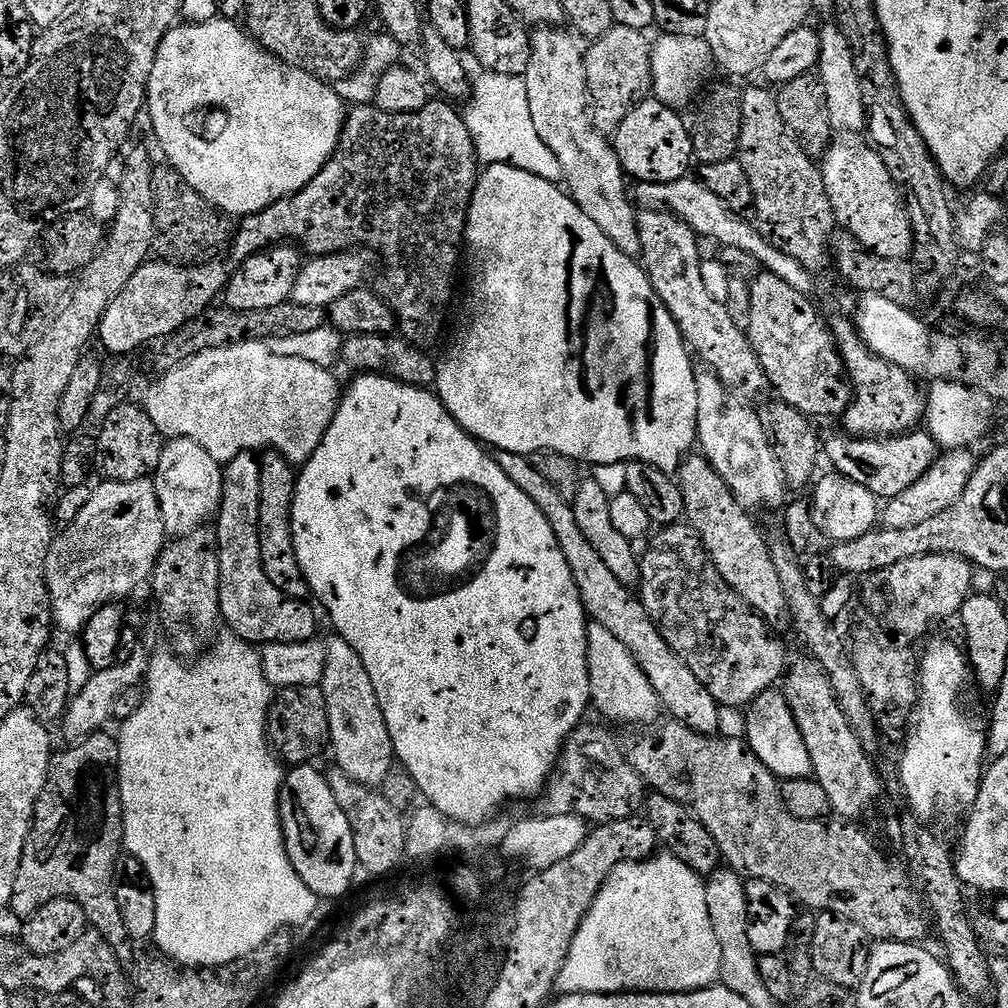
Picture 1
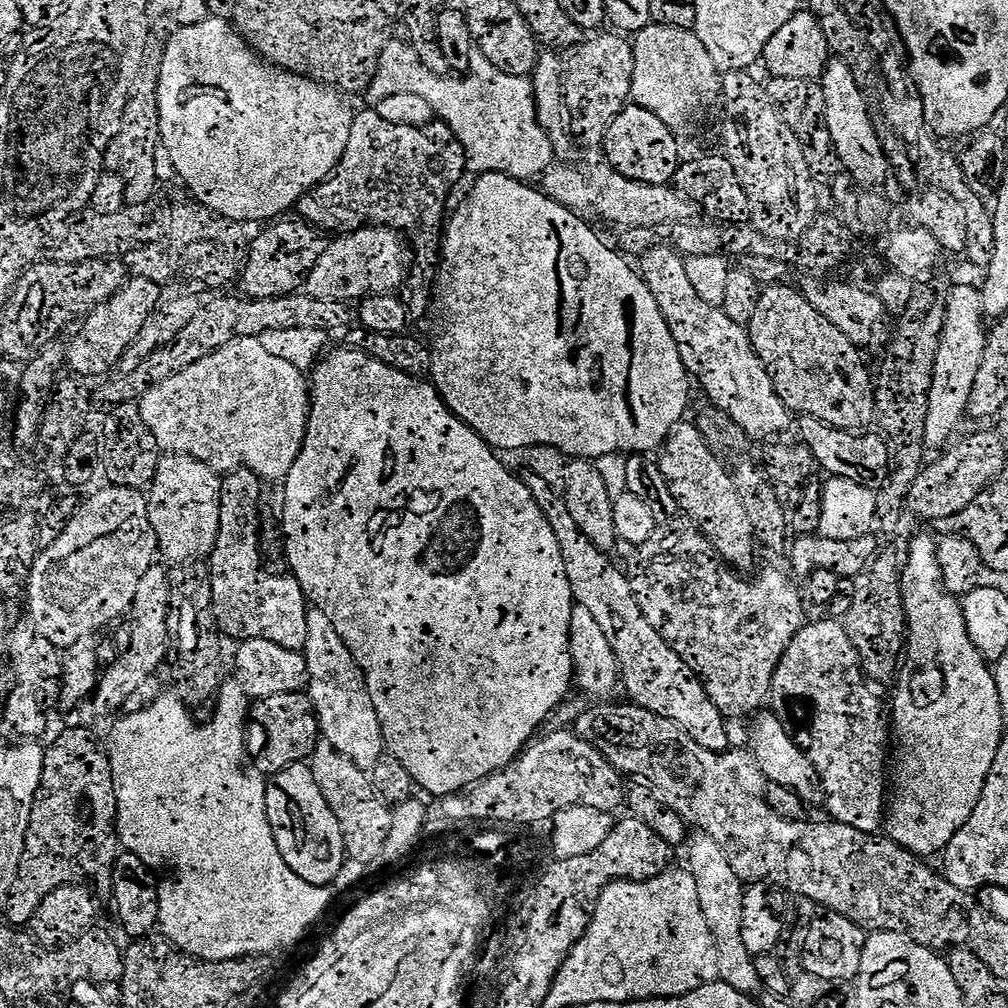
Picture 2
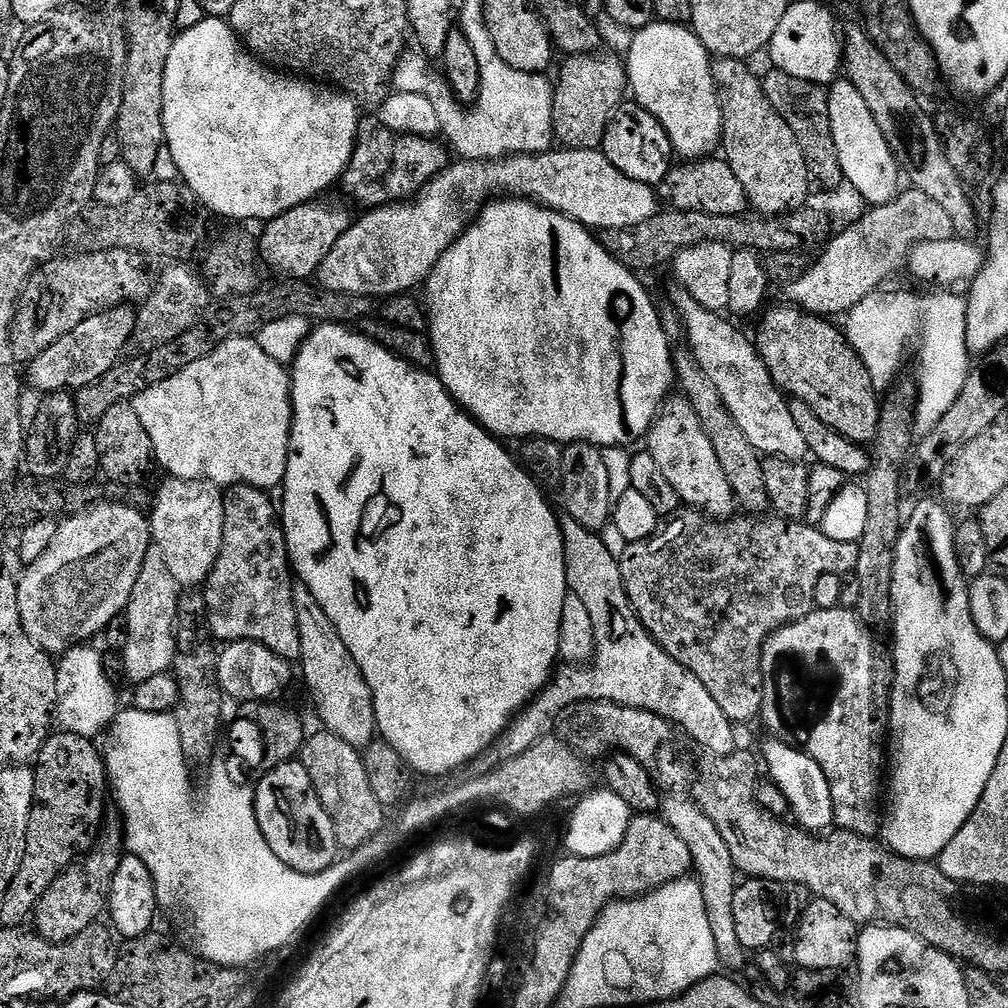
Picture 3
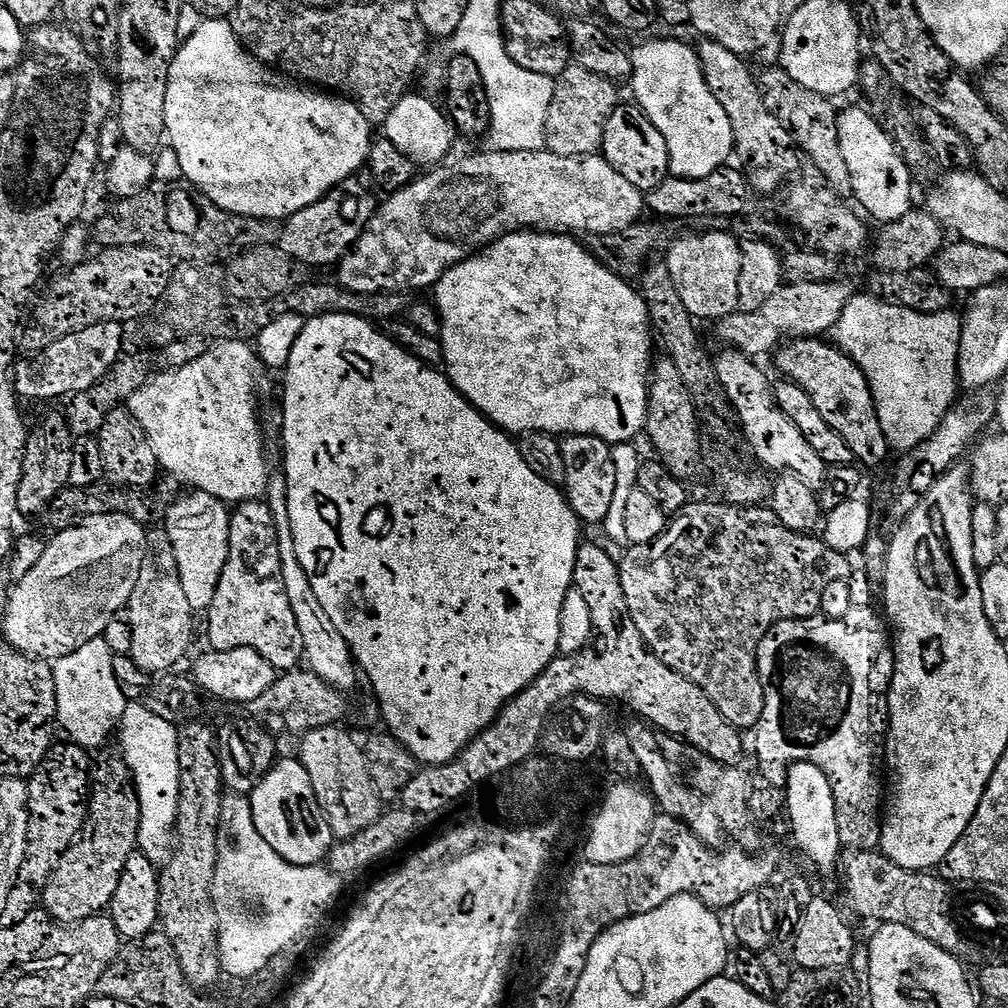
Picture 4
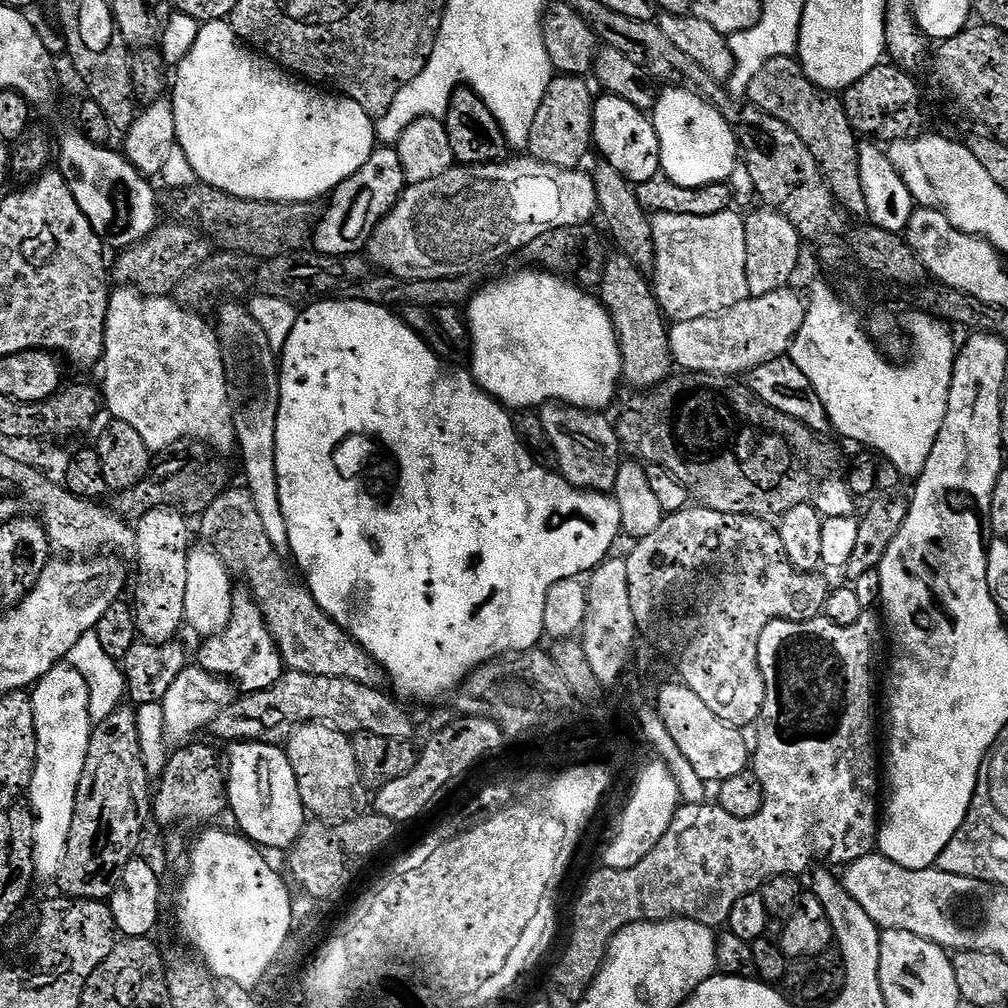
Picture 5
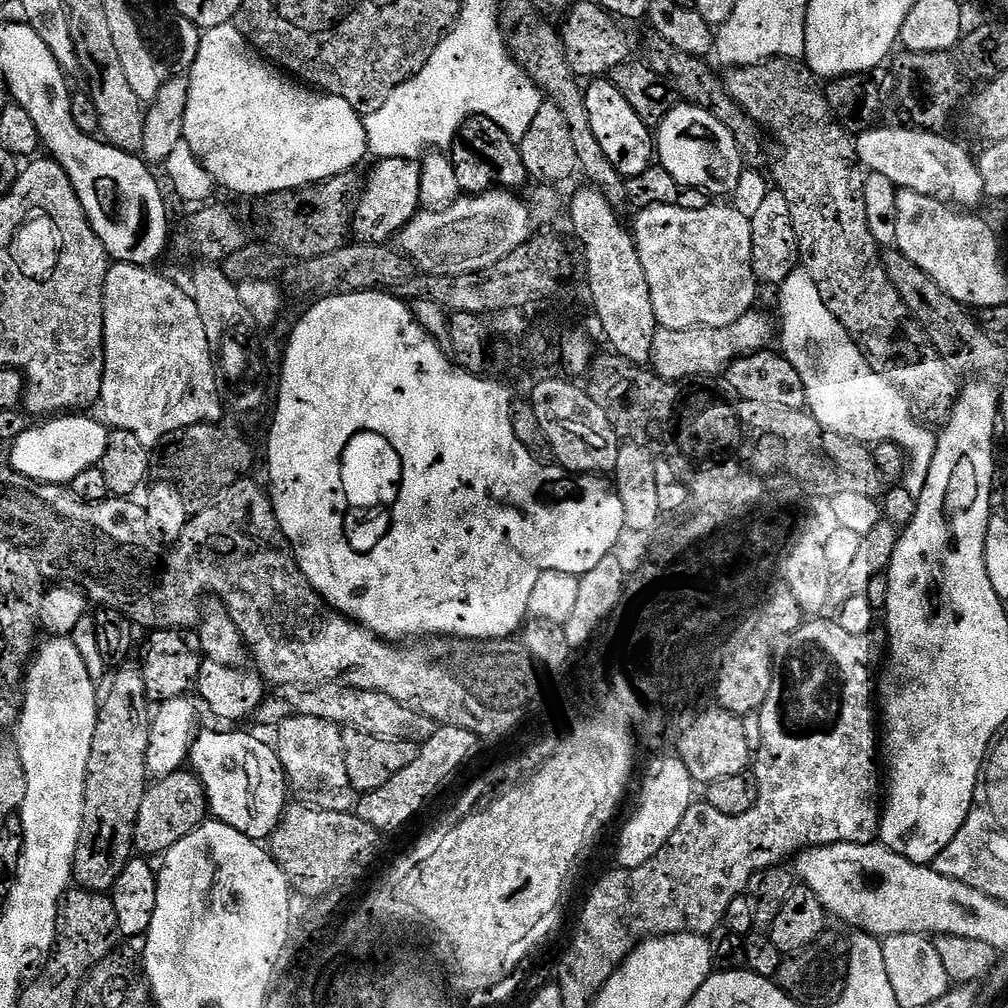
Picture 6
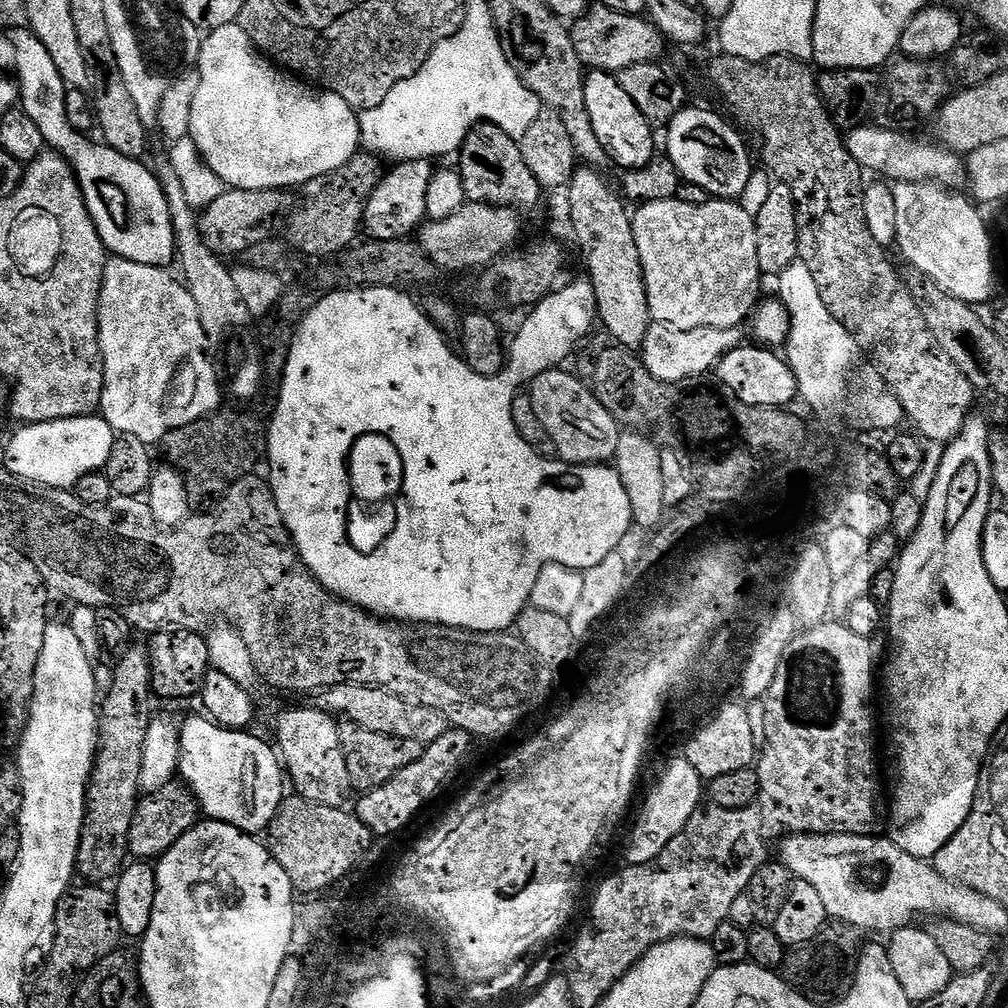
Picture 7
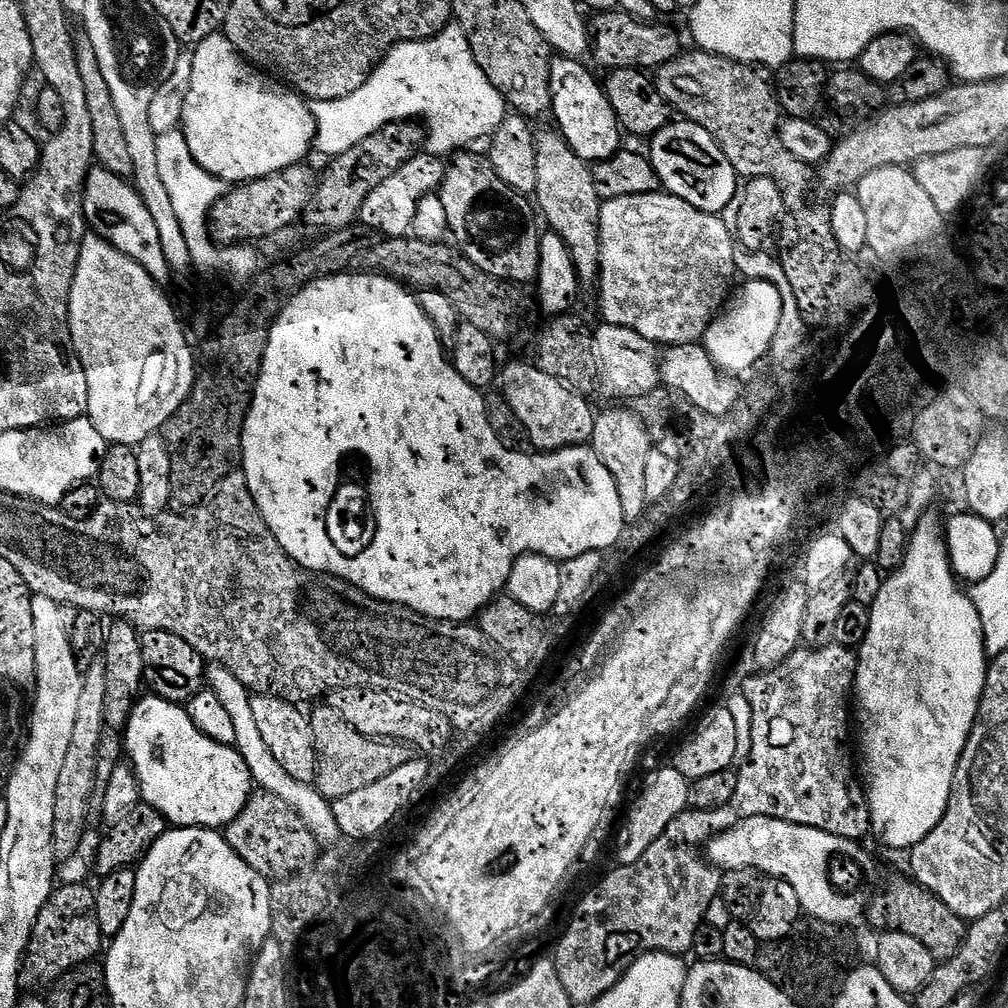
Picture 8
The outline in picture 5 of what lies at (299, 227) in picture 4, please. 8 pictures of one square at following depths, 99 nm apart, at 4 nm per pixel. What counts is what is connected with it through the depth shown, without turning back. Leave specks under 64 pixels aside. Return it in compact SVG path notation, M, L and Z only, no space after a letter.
M380 146L370 154L366 166L358 170L349 180L343 180L338 187L327 197L329 208L320 216L320 221L311 229L316 235L316 241L324 252L346 252L354 248L358 242L360 228L366 218L366 210L372 210L374 198L386 198L388 202L397 202L406 187L404 171L399 154L395 147Z

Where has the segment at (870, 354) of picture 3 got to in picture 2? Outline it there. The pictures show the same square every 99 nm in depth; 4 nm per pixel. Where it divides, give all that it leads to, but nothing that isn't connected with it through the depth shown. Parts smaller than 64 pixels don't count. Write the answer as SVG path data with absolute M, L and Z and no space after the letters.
M970 284L953 285L953 292L946 303L943 334L936 356L934 376L928 402L926 443L929 449L945 447L948 438L955 432L962 418L965 419L969 406L974 379L981 366L985 352L987 329L984 328L984 299L981 289Z

